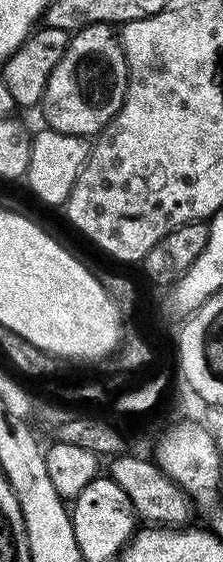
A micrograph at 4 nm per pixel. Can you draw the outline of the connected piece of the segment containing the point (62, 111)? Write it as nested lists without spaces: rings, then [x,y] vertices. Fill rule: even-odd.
[[[92,22],[89,26],[83,26],[81,30],[77,31],[71,37],[68,48],[64,52],[64,56],[60,56],[60,64],[56,64],[56,68],[52,68],[52,76],[48,76],[48,84],[44,88],[44,96],[40,103],[40,111],[46,117],[45,125],[49,129],[55,130],[62,134],[62,122],[76,122],[76,126],[72,126],[72,131],[76,130],[77,138],[86,138],[87,136],[97,136],[101,134],[102,129],[100,129],[100,114],[92,114],[84,102],[78,98],[78,86],[76,86],[76,78],[74,78],[74,64],[78,60],[78,56],[82,52],[92,52],[90,46],[94,44],[94,48],[98,52],[108,52],[112,64],[118,68],[120,74],[124,74],[124,85],[128,84],[128,68],[126,67],[126,57],[122,51],[122,43],[120,41],[119,35],[116,33],[115,27],[113,25],[107,24],[105,22]]]

